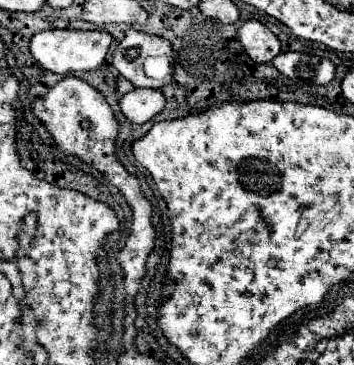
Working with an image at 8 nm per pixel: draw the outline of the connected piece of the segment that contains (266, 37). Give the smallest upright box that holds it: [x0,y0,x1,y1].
[239,19,281,63]

